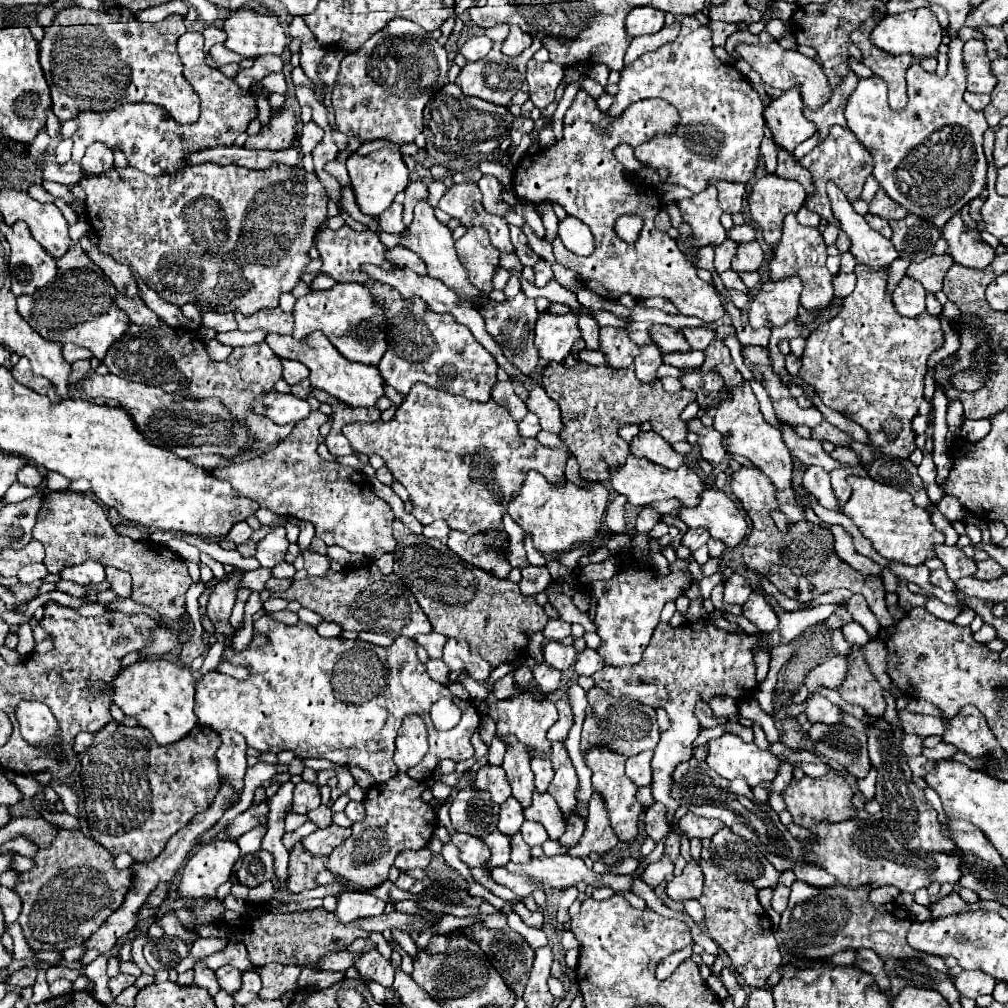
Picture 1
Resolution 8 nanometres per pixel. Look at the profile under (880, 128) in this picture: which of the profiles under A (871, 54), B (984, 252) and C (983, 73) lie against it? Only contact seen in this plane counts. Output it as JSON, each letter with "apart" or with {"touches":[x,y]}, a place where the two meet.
{"A":{"touches":[887,88]},"B":{"touches":[949,219]},"C":{"touches":[963,66]}}

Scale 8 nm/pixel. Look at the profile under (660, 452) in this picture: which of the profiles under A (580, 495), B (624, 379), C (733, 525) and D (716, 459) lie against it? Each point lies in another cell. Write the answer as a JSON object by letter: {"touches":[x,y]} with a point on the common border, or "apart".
{"A":"apart","B":{"touches":[661,436]},"C":"apart","D":"apart"}

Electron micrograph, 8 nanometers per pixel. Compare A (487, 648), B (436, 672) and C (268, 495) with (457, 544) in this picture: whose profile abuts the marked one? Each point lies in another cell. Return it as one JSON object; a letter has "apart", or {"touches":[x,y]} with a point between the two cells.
{"A":{"touches":[472,564]},"B":"apart","C":"apart"}

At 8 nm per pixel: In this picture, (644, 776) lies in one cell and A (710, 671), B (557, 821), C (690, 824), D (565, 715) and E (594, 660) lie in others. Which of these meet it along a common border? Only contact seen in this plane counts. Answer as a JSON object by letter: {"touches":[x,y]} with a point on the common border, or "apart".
{"A":{"touches":[651,767]},"B":"apart","C":"apart","D":"apart","E":"apart"}

